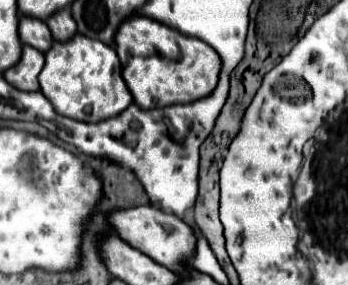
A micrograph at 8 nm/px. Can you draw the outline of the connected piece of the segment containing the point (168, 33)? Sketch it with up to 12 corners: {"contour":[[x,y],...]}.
{"contour":[[145,16],[115,50],[145,110],[195,102],[219,82],[209,44]]}

